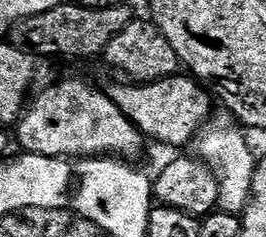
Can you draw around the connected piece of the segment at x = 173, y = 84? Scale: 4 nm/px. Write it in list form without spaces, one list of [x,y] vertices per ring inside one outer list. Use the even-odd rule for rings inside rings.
[[[175,75],[149,83],[125,84],[109,86],[108,92],[116,107],[120,107],[126,118],[142,132],[143,138],[150,140],[151,137],[162,145],[189,146],[203,126],[211,120],[211,94],[206,94],[202,90],[205,88],[189,75]]]

